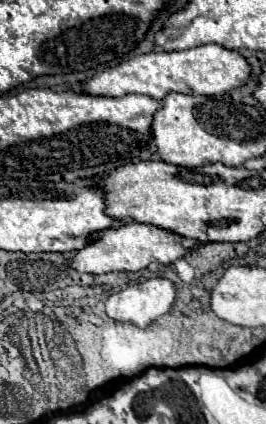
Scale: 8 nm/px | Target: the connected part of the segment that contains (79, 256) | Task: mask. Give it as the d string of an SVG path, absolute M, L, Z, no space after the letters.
M125 222L117 228L107 228L101 232L95 232L89 236L85 248L77 250L67 262L75 272L87 272L87 274L105 274L105 272L129 272L129 270L143 270L147 268L149 262L157 264L169 264L181 258L187 252L187 244L181 236L153 228L149 224L139 224L139 222Z

